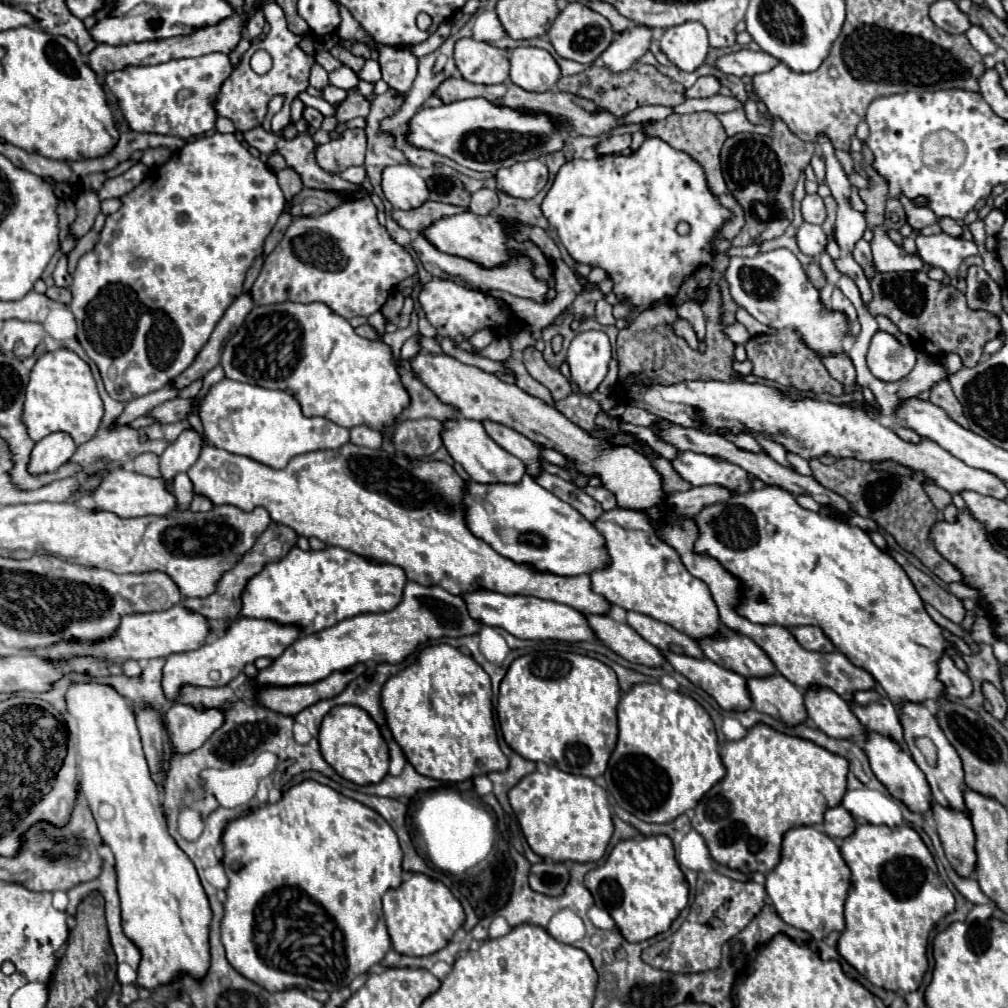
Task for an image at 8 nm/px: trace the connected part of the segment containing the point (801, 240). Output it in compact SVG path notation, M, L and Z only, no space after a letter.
M802 223L802 227L796 233L798 239L798 247L804 255L812 255L818 257L828 243L828 237L824 233L824 229L820 225L812 225L812 223Z

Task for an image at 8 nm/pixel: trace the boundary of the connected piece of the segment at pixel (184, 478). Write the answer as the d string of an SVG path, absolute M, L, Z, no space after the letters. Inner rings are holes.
M180 473L180 475L176 475L176 479L172 479L172 487L174 487L176 503L178 503L178 509L180 509L180 511L186 511L186 509L190 507L192 497L194 497L190 485L192 485L192 483L188 481L188 475L186 475L186 473Z

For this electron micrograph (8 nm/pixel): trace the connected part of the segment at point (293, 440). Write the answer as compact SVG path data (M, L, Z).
M226 377L214 383L202 397L198 417L204 425L208 443L274 469L284 469L284 465L288 465L288 461L296 455L318 449L338 449L348 443L346 427L340 427L324 417L304 417L298 401L292 395Z

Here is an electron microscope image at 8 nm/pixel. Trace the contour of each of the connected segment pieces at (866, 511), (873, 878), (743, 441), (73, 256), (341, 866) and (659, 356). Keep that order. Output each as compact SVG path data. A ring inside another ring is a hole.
M854 457L836 459L830 465L820 463L818 459L810 461L812 475L820 485L826 489L842 495L850 509L862 517L870 517L878 523L878 527L886 529L896 543L916 555L924 567L928 567L936 577L940 577L944 583L958 583L962 581L962 573L956 565L946 561L934 547L930 533L936 525L936 507L932 505L930 497L926 495L922 481L918 479L918 473L898 461L884 459L884 461L858 461Z
M858 825L852 837L844 839L840 847L850 871L852 871L852 887L846 899L844 917L846 929L838 939L838 953L870 983L888 991L916 991L928 971L928 937L936 921L946 917L956 909L956 901L952 891L946 887L942 877L938 877L938 869L932 853L924 845L922 837L908 825L886 827L886 825Z
M723 429L717 430L717 434L723 436L726 440L732 442L737 447L754 453L766 453L764 448L750 435L733 435L731 432Z
M90 231L90 233L86 233L86 235L76 243L76 247L74 247L74 249L70 251L70 255L68 255L68 271L70 271L70 273L74 271L78 259L80 259L84 253L88 253L88 251L96 245L96 241L98 241L98 233L96 233L96 231Z
M302 781L300 785L290 787L278 803L266 803L258 807L254 813L248 813L244 817L238 817L230 821L222 833L222 843L224 843L224 857L222 865L226 869L226 875L230 879L230 885L226 889L226 903L224 903L224 917L220 923L222 931L222 945L226 949L226 959L228 963L246 979L258 983L260 987L268 991L286 991L286 989L314 989L314 991L336 991L342 987L348 987L358 975L368 973L372 965L378 965L384 955L390 951L390 937L386 931L384 915L382 915L382 895L388 889L394 889L402 883L402 849L398 843L396 833L392 827L380 817L374 809L344 797L336 793L334 789L320 785L316 781Z
M708 301L702 305L706 317L706 351L692 349L682 337L676 337L672 331L674 307L670 305L652 305L648 311L642 311L636 321L618 333L616 353L620 361L620 377L642 371L642 381L646 377L658 379L660 383L676 383L684 379L724 379L732 381L732 359L734 359L734 343L726 339L722 333L722 319L718 317L720 301ZM716 345L716 347L712 347Z

